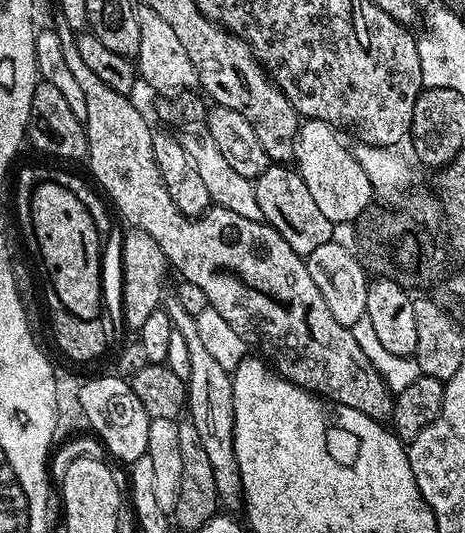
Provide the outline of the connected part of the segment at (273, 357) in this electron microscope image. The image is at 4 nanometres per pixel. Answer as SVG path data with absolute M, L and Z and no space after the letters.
M125 147L125 149L133 149L133 155L131 157L135 157L135 161L131 163L131 157L129 157L129 163L113 163L115 167L111 167L111 171L107 171L107 175L103 175L103 169L101 169L101 165L99 165L99 173L97 173L97 169L95 169L95 159L87 159L87 169L90 173L90 176L94 179L94 182L98 185L98 188L108 197L108 200L117 207L118 211L121 213L122 217L129 223L128 226L135 228L136 230L141 230L147 233L154 241L155 245L159 245L159 249L163 249L163 253L165 254L165 262L168 264L170 268L173 267L175 270L181 274L180 278L184 280L186 283L190 283L191 285L199 285L199 289L203 289L203 293L207 293L207 301L209 302L209 306L213 307L213 309L220 314L224 318L225 321L229 322L232 329L235 329L235 333L239 335L239 337L245 339L245 342L249 345L261 347L260 354L264 356L266 360L275 368L278 375L281 375L285 379L289 379L292 383L296 385L296 387L303 387L307 391L312 391L314 395L330 402L330 403L338 403L339 405L343 405L347 409L359 409L359 413L363 413L367 417L371 417L372 419L376 419L378 421L385 421L390 418L393 414L393 401L394 396L391 394L388 385L383 381L383 377L379 374L378 371L374 369L371 365L371 361L367 361L367 353L363 353L363 349L359 349L359 345L355 341L355 337L353 336L352 330L348 327L344 327L343 325L339 325L339 321L335 321L335 317L331 314L331 309L327 309L327 301L323 301L323 293L319 293L319 285L315 285L315 281L311 281L311 273L307 273L307 265L305 264L303 256L299 253L295 253L295 249L293 248L293 243L290 240L285 240L286 236L282 234L282 232L278 231L276 227L270 227L268 223L262 221L261 219L248 219L247 217L239 217L239 213L231 213L231 209L223 209L222 207L213 205L210 206L208 211L202 213L202 215L190 218L190 216L182 213L180 209L175 205L175 201L171 201L171 193L167 193L167 185L163 185L163 177L159 173L158 166L155 165L154 154L151 150L151 147L139 147L141 149L141 153L137 151L137 147Z

